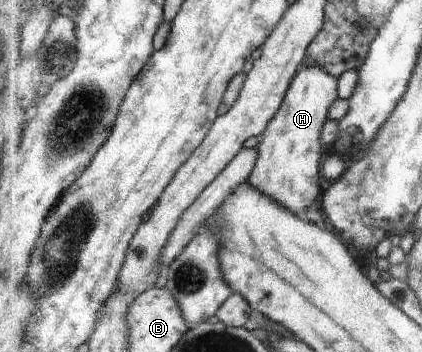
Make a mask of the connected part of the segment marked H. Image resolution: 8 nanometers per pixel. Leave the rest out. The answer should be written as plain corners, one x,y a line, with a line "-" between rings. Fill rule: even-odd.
303,65
281,111
269,124
259,145
260,156
249,183
295,215
311,209
323,191
321,170
330,151
322,140
323,132
333,104
339,99
339,81
333,74
320,66

